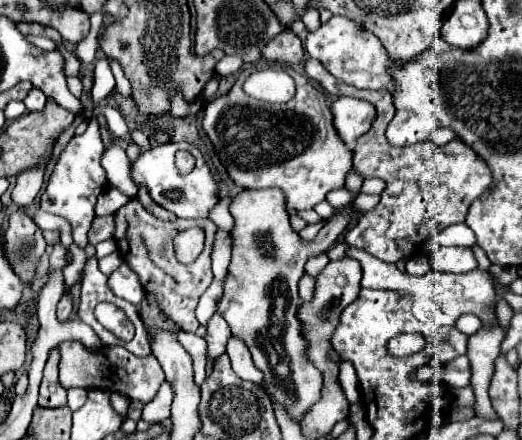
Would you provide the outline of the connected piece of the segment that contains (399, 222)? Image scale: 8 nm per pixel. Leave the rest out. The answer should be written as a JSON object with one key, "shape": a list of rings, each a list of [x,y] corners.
{"shape":[[[354,90],[350,96],[368,100],[378,112],[374,126],[356,142],[354,170],[362,178],[376,176],[386,180],[386,190],[382,192],[380,204],[370,214],[364,214],[356,226],[344,234],[344,240],[348,238],[348,244],[360,246],[384,262],[398,262],[398,258],[418,256],[422,252],[420,244],[424,244],[428,238],[442,232],[450,224],[464,222],[470,204],[484,194],[492,182],[490,168],[458,138],[448,142],[444,148],[434,146],[430,140],[406,148],[390,146],[384,136],[386,126],[394,118],[390,92]]]}

